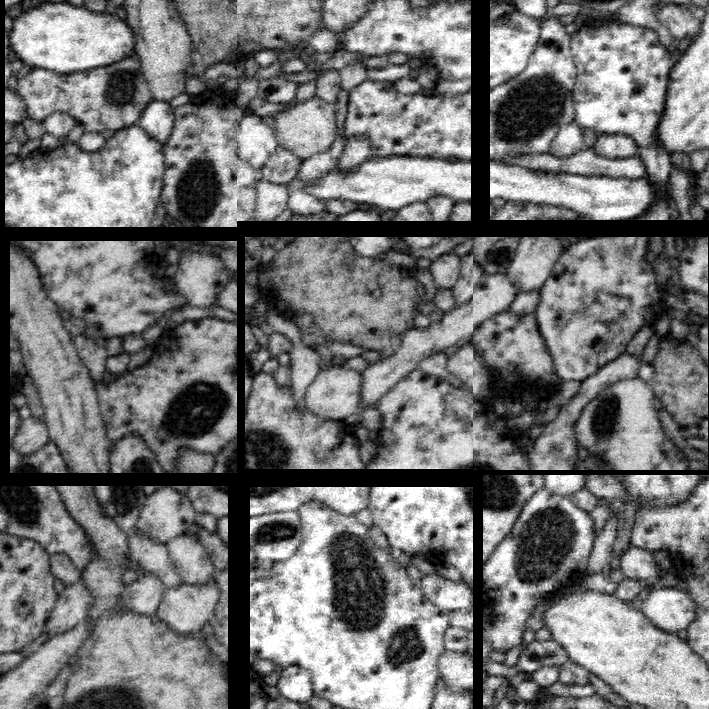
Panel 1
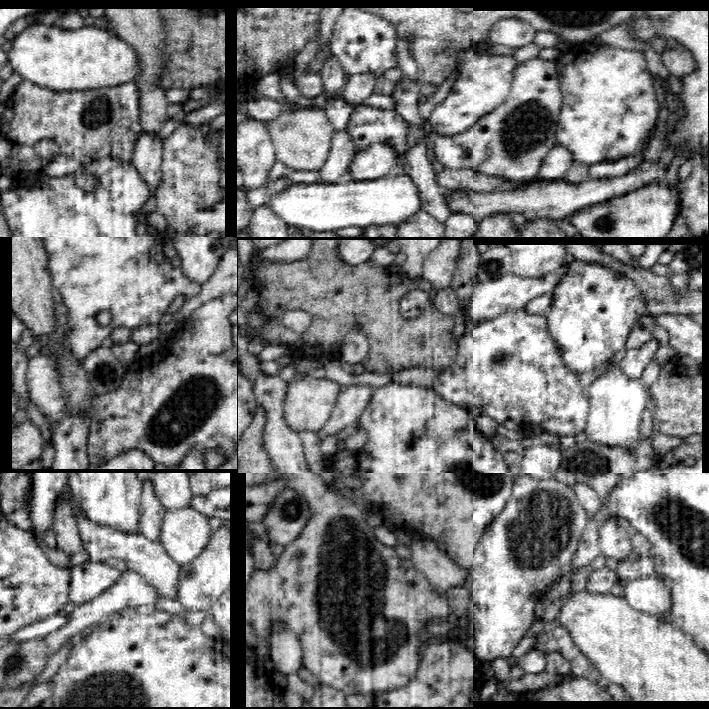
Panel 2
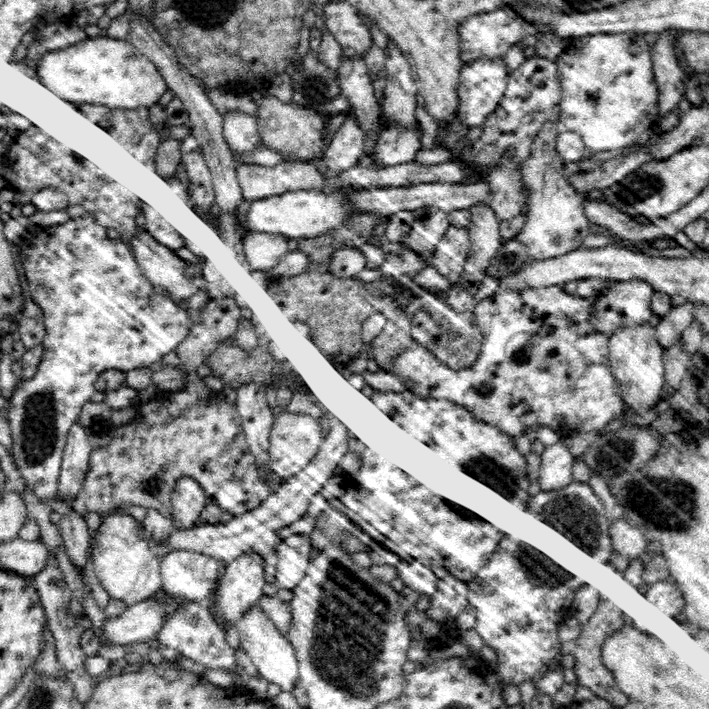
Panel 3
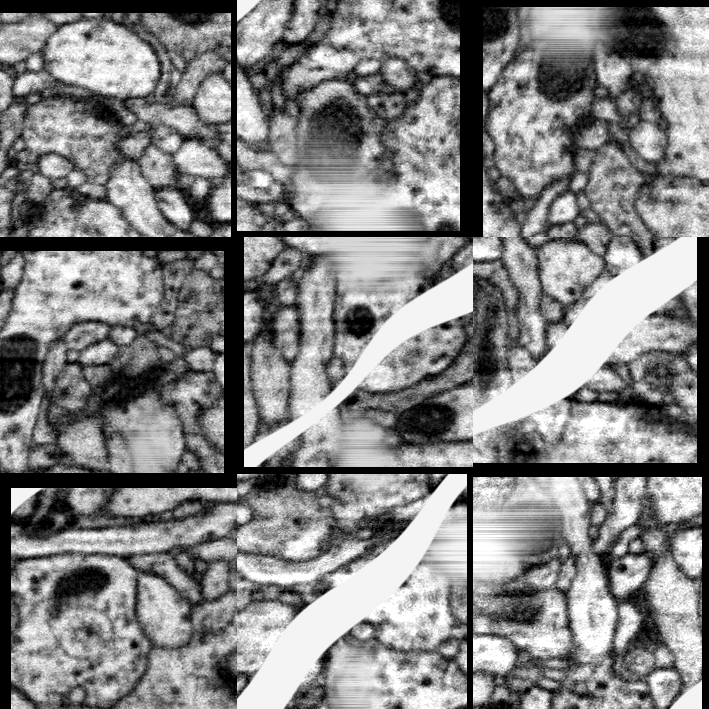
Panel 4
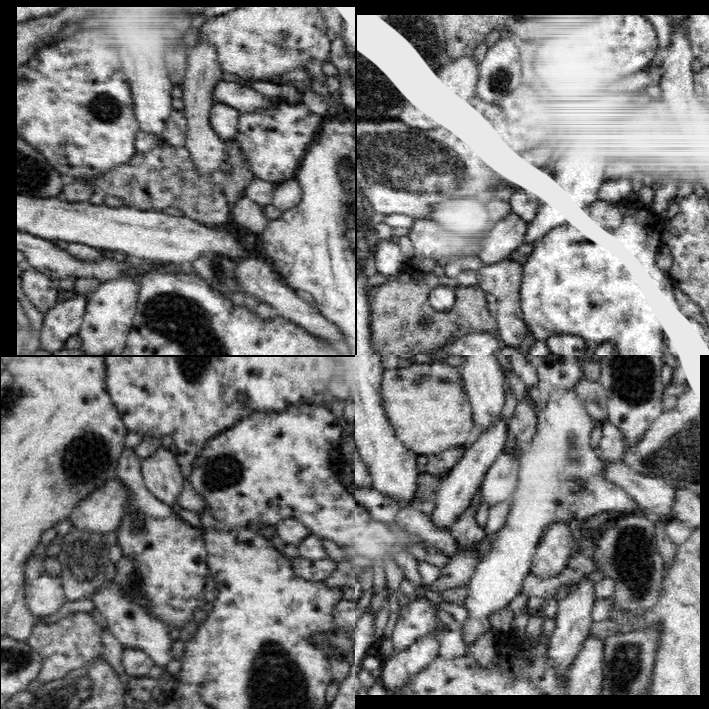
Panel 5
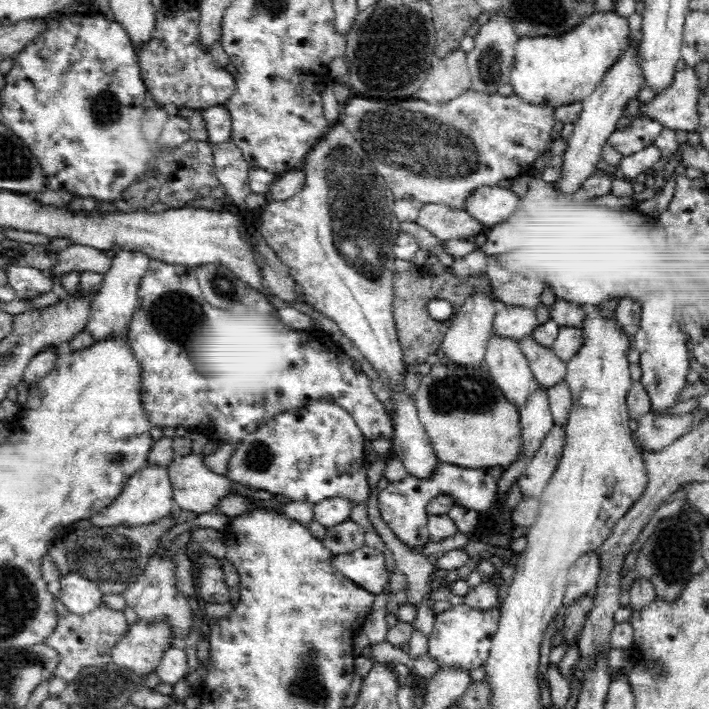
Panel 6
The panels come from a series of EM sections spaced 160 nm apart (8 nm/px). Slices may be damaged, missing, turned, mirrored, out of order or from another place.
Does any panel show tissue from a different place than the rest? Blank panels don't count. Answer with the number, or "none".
none

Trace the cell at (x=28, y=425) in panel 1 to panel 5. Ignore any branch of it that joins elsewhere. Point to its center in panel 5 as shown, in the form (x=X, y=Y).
(x=687, y=509)

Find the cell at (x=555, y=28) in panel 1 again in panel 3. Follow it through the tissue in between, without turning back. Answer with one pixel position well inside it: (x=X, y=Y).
(x=533, y=95)

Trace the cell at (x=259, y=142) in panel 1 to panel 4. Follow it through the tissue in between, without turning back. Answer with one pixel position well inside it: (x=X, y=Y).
(x=217, y=103)

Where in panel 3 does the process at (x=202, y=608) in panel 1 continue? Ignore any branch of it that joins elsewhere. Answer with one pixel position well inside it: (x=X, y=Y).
(x=240, y=590)

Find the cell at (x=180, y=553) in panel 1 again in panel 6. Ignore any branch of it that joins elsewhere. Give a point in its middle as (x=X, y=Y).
(x=533, y=481)

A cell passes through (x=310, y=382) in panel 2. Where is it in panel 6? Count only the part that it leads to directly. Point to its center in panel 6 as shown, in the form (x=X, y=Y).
(x=470, y=424)

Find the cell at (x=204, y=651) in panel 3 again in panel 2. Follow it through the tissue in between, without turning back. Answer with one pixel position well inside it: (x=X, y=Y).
(x=147, y=558)

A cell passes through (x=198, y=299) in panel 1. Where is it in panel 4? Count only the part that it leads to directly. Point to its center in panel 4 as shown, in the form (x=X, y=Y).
(x=129, y=190)

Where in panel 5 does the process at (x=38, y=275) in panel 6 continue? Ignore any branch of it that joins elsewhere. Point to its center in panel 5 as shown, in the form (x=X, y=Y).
(x=42, y=293)

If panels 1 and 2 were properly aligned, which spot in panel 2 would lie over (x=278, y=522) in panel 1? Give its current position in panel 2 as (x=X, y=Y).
(x=274, y=506)

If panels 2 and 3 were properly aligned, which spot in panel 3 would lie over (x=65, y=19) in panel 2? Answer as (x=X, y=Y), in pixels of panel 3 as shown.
(x=76, y=35)

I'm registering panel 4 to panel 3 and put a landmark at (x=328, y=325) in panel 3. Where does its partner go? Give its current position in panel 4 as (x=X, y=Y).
(x=303, y=537)

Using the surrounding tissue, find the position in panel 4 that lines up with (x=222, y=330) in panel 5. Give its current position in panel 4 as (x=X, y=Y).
(x=33, y=593)

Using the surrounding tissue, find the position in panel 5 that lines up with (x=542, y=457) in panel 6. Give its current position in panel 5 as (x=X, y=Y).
(x=506, y=450)

